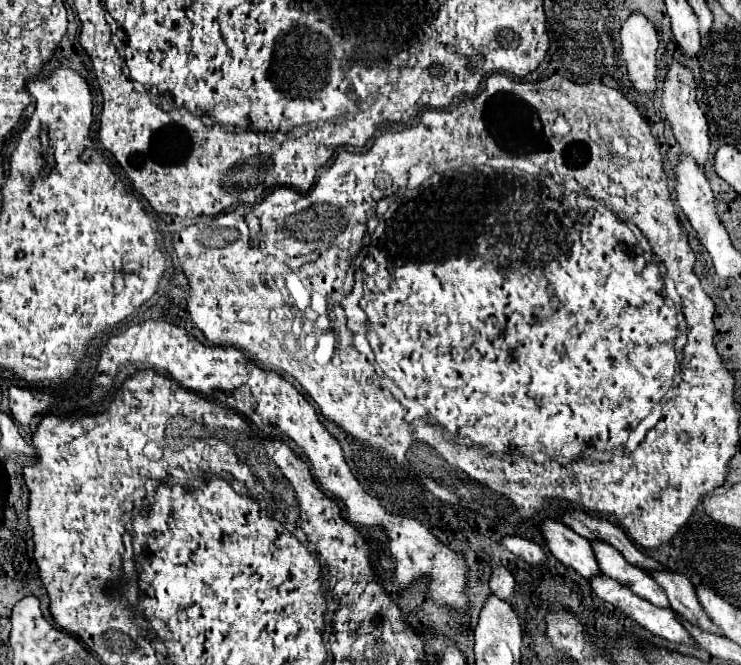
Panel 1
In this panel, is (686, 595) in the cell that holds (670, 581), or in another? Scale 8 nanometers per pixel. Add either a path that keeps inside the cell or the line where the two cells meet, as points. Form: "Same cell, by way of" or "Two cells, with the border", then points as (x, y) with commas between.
Same cell, by way of (674, 593)

